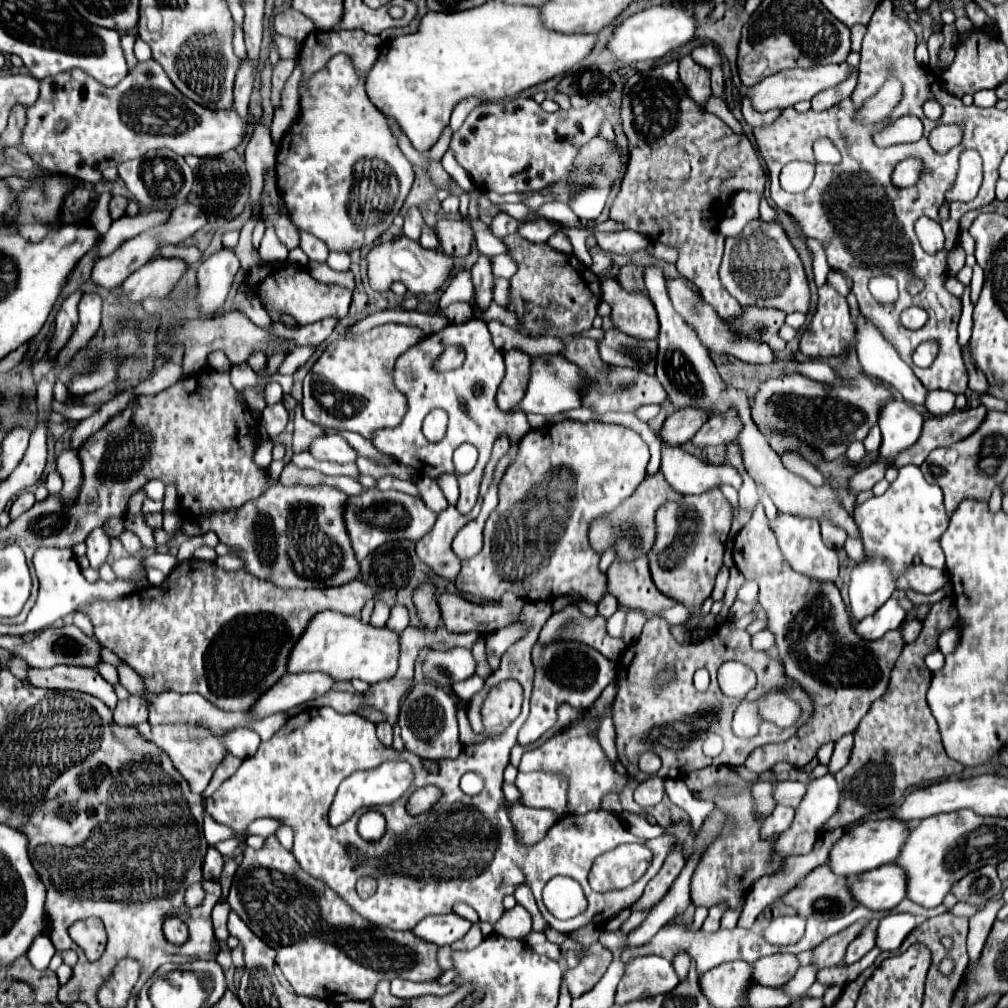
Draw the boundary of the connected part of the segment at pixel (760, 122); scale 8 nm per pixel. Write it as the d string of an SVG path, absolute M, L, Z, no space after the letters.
M743 98L743 118L745 118L745 122L751 126L751 128L763 128L763 126L771 126L775 120L777 120L777 116L779 116L781 112L779 110L771 110L771 112L765 112L765 114L759 114L759 112L755 112L753 108L751 108L751 104L747 102L747 98Z

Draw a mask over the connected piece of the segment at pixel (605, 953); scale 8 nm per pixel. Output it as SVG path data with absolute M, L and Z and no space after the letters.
M599 942L587 946L581 964L573 970L567 970L563 976L563 982L567 984L571 998L579 998L585 992L589 992L597 984L597 980L605 974L609 964L611 964L609 950L605 950Z

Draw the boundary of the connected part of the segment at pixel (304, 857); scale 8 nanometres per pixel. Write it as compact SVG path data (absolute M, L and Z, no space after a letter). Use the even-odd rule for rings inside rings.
M527 602L521 618L517 622L529 622L533 624L533 632L527 634L527 638L521 638L515 642L501 658L501 666L495 674L491 674L485 680L485 686L481 692L477 692L467 706L467 716L473 724L475 732L483 732L485 726L481 722L481 706L487 698L489 690L503 682L503 680L517 680L523 686L523 710L519 718L507 726L507 730L499 736L487 738L479 744L469 744L461 750L461 754L455 760L441 760L439 774L431 774L423 768L423 758L409 752L409 750L395 750L393 746L383 746L375 736L375 724L367 722L365 718L359 718L355 714L339 714L333 708L311 708L307 712L301 712L267 742L261 742L259 750L245 758L243 764L237 768L237 772L225 780L211 798L205 800L205 810L213 816L215 822L229 826L241 842L247 838L247 828L257 818L277 818L285 826L291 826L295 832L295 844L293 844L293 856L297 858L299 866L323 880L327 886L331 886L355 912L359 912L363 918L373 922L375 926L387 926L391 930L411 930L421 918L429 914L447 914L451 912L451 906L455 902L467 902L477 914L481 922L495 924L503 914L503 898L515 894L517 886L527 884L537 900L537 906L547 920L551 928L563 934L571 934L577 928L587 926L589 922L603 928L619 910L629 908L637 898L643 894L645 884L659 872L665 858L671 854L675 846L675 836L659 836L655 840L643 840L633 836L623 818L619 814L607 812L607 810L595 810L589 814L565 814L561 816L553 828L545 834L545 840L537 842L535 846L519 844L509 810L505 806L503 796L503 770L509 764L509 752L517 744L517 734L521 726L527 722L530 711L531 686L533 686L533 664L531 664L531 648L539 636L539 630L543 628L543 622L553 614L549 602ZM391 758L403 758L409 760L409 764L415 770L415 790L423 786L437 786L441 788L443 796L439 804L427 812L431 814L433 822L429 828L423 828L419 822L421 816L411 816L405 810L405 804L409 800L401 798L399 802L391 806L377 806L383 816L393 816L387 820L387 824L405 824L405 836L395 836L393 832L385 832L383 838L375 842L367 842L357 832L357 820L361 816L361 810L353 814L351 820L345 824L333 828L327 820L329 806L335 798L337 786L353 774L355 770L369 770L385 760ZM465 772L477 772L485 778L485 788L477 796L465 796L459 790L459 778ZM439 812L465 812L465 822L459 826L447 824L447 816L439 820ZM625 842L639 842L653 850L653 862L649 870L645 872L639 882L625 888L623 892L593 892L587 884L587 874L591 870L593 860L613 850L619 844ZM453 844L465 844L465 856L447 856L447 850ZM557 874L575 878L587 896L587 910L581 916L575 916L571 920L557 920L547 912L547 908L541 902L541 890L543 886ZM371 876L377 880L377 892L363 900L359 898L355 884L359 878Z

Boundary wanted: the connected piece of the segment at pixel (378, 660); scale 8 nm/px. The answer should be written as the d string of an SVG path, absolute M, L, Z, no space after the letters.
M319 612L317 618L311 620L305 634L293 646L289 656L289 672L315 672L321 670L331 674L337 680L365 680L369 684L377 684L389 680L397 672L399 662L399 634L389 628L375 628L371 624L363 624L355 616L345 616L339 612Z

